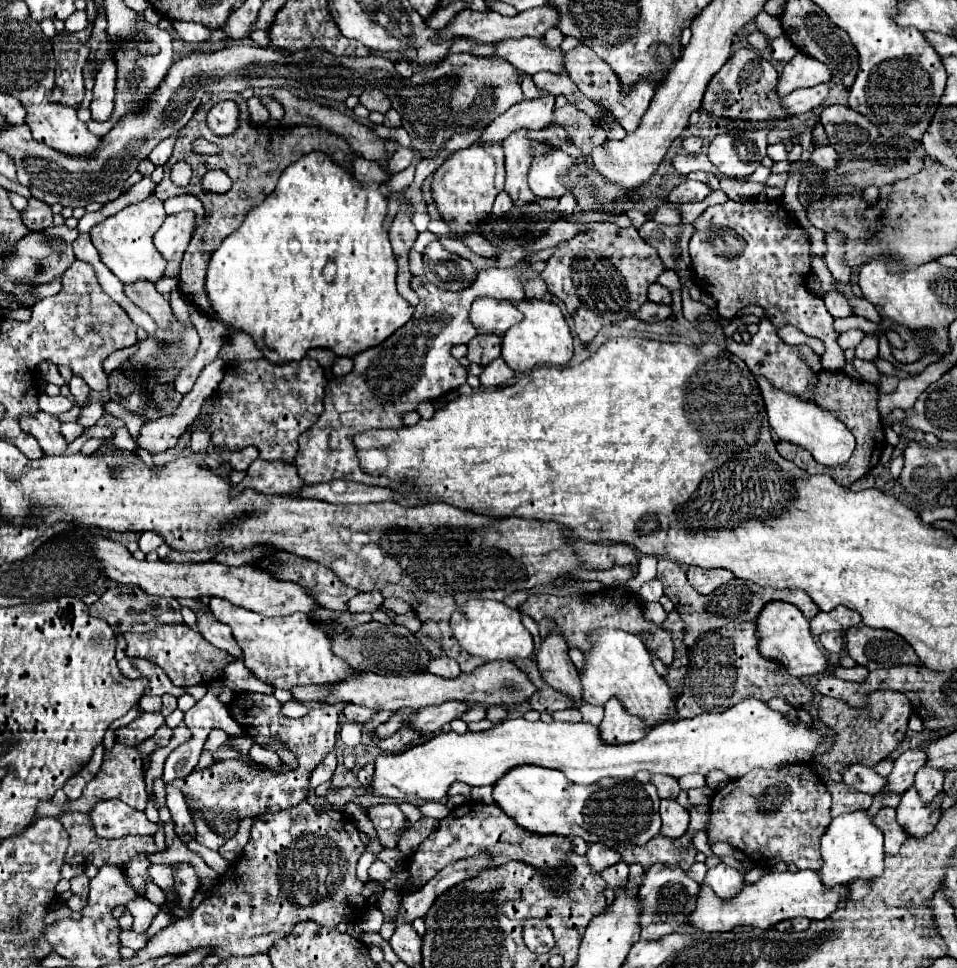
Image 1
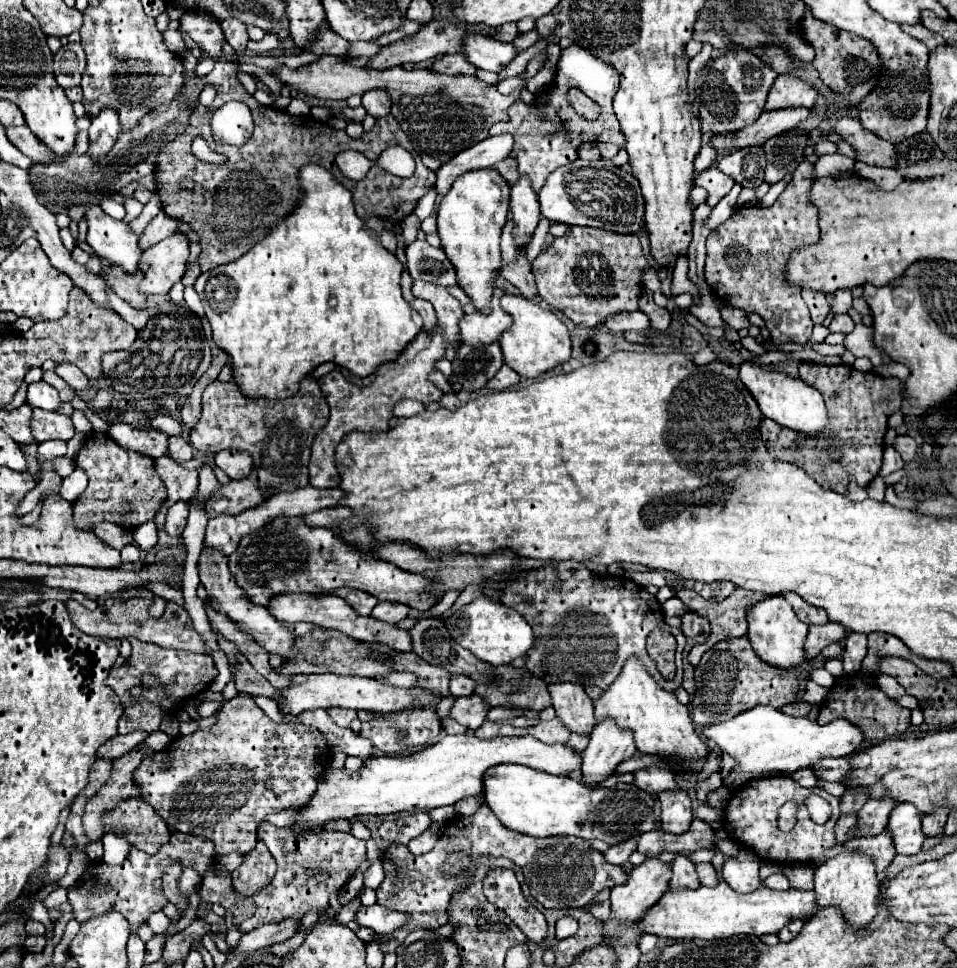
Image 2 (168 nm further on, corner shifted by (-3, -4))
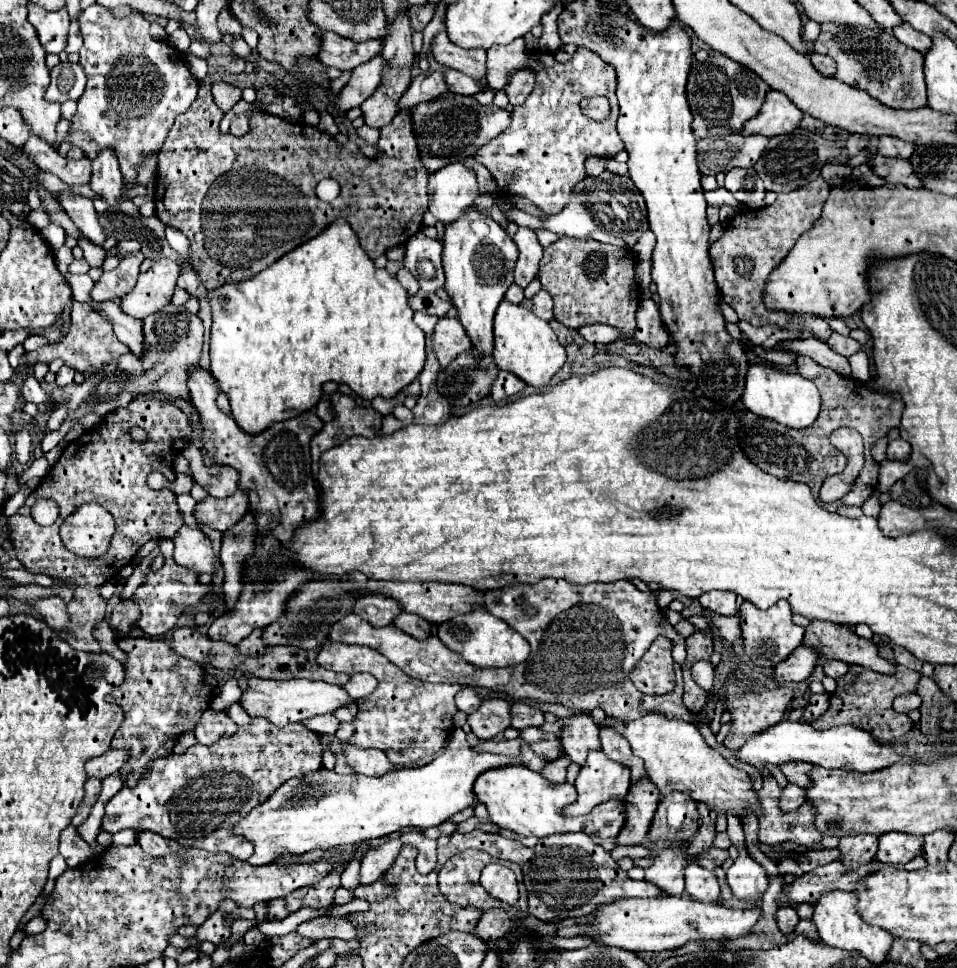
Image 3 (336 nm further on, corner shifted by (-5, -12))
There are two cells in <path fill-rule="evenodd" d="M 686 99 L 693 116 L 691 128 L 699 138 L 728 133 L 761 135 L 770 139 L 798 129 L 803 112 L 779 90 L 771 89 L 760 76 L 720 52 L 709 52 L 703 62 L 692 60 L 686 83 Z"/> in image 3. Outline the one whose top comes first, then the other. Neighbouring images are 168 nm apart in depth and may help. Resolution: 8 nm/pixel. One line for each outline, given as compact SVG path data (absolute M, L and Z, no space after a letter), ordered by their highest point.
M709 52L703 62L693 59L686 83L686 99L693 116L694 135L699 139L740 133L744 123L758 115L770 90L760 76L720 52Z
M771 89L758 115L744 123L742 135L761 135L770 139L798 129L803 112L779 90Z

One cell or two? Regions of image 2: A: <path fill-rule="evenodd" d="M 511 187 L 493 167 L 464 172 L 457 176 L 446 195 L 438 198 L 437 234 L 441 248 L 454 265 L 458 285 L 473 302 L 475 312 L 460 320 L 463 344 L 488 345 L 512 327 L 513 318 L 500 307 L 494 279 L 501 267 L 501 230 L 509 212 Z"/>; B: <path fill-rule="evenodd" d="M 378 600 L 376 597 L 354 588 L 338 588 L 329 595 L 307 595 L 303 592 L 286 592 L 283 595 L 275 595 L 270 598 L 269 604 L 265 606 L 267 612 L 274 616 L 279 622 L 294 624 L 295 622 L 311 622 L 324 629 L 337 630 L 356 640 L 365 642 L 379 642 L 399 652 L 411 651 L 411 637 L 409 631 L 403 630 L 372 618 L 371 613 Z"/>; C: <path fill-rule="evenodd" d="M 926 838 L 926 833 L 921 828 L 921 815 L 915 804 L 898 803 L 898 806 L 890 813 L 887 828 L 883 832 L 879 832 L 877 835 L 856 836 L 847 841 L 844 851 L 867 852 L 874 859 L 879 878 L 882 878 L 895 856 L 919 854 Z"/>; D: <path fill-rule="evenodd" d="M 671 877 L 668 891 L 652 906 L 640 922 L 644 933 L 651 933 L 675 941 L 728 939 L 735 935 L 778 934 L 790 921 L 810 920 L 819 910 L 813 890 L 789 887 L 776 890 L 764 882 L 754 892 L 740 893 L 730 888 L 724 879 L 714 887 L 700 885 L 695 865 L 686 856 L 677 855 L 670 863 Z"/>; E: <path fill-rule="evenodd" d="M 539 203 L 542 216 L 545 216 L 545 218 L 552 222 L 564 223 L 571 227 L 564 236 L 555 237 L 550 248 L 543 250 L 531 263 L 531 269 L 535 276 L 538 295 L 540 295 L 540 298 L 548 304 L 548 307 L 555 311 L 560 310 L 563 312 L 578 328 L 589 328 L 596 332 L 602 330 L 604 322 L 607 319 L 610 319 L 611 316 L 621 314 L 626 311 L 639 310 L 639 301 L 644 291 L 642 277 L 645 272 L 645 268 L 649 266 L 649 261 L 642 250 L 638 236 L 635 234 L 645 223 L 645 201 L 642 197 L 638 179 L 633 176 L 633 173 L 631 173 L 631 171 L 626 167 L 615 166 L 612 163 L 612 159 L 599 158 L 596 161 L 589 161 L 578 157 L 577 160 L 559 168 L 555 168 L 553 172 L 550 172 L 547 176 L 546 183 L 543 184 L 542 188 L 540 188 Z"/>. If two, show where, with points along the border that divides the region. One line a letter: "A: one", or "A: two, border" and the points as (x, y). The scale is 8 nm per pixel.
A: two, border (494, 290), (490, 298), (489, 311), (487, 313), (476, 311)
B: two, border (333, 594), (341, 597), (358, 614), (370, 615)
C: two, border (887, 827), (893, 841), (897, 854)
D: two, border (700, 886), (695, 888), (668, 889)
E: two, border (570, 226), (576, 224), (602, 227), (622, 233), (634, 233)

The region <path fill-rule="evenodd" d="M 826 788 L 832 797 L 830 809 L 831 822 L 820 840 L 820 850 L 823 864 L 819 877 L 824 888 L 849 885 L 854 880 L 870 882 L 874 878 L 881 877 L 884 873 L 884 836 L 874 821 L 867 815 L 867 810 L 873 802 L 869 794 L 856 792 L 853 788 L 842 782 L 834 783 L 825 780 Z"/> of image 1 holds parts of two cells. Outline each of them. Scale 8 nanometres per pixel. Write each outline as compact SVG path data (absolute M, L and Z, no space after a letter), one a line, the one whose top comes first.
M827 779L825 780L825 785L832 797L830 809L830 816L832 818L856 810L866 810L870 808L871 802L873 802L872 796L856 792L853 788L846 786L843 781L834 783Z
M856 810L831 819L827 831L820 840L823 864L819 877L824 888L849 885L854 880L870 882L884 873L884 836L867 810Z

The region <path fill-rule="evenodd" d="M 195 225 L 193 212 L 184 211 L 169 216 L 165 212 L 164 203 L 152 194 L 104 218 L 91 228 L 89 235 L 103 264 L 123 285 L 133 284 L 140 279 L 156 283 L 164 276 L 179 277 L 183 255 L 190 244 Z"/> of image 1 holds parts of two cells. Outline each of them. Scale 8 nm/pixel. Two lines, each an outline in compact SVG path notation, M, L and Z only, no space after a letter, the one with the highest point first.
M155 195L127 207L98 222L89 231L90 240L101 260L121 282L133 284L136 280L150 280L156 283L164 277L166 262L154 246L153 236L159 230L168 214L164 203Z
M184 211L172 216L168 215L159 230L155 232L154 246L166 262L164 276L179 277L183 255L190 244L195 225L195 214Z

